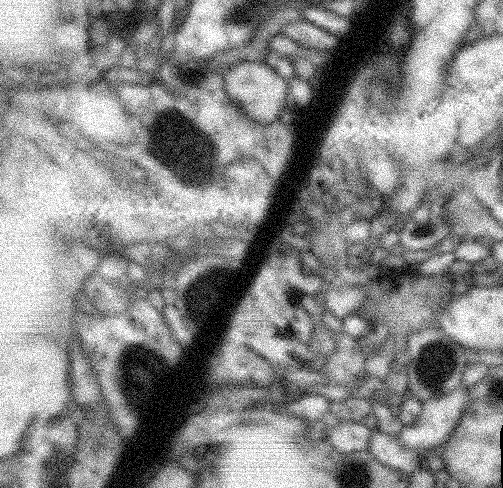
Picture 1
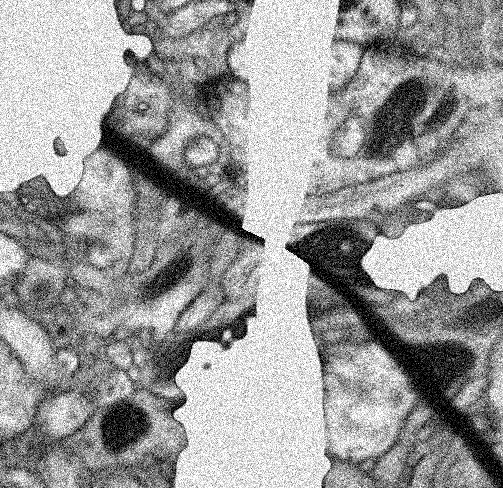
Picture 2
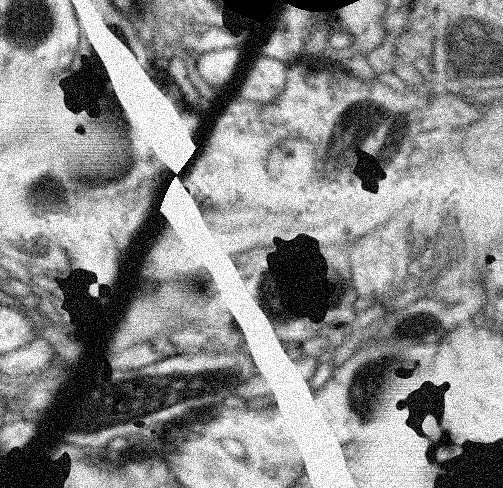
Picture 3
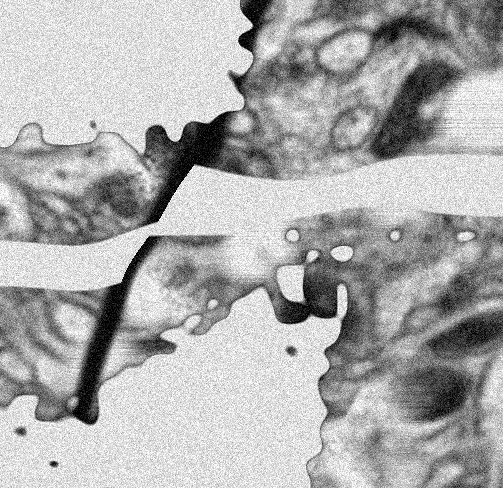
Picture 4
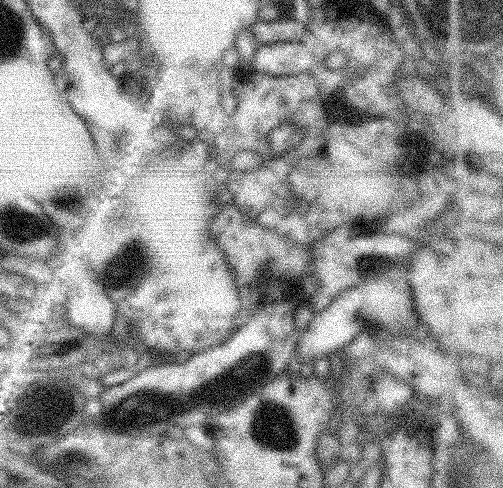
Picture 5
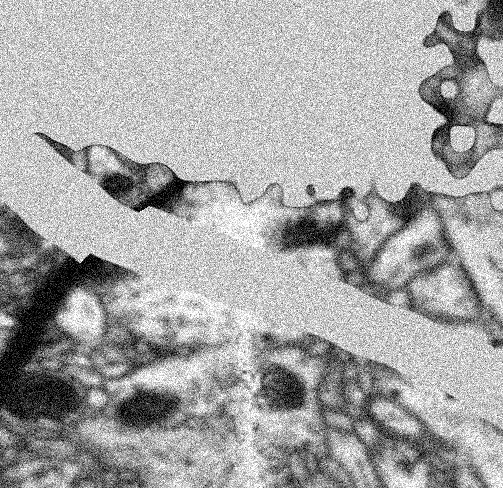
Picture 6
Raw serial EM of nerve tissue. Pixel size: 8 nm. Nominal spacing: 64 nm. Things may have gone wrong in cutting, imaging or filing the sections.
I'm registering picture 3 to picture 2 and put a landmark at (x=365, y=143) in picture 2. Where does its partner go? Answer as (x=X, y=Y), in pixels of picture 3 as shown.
(x=317, y=173)

